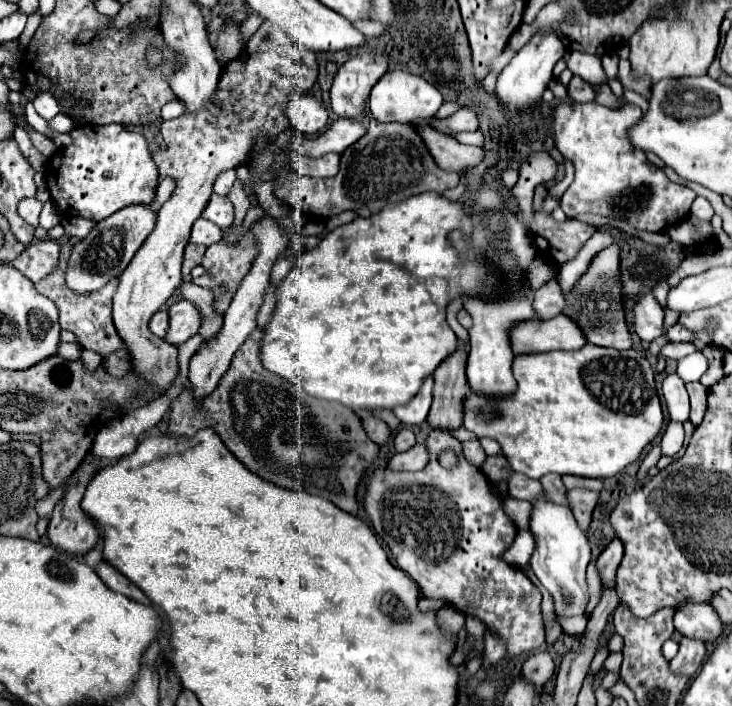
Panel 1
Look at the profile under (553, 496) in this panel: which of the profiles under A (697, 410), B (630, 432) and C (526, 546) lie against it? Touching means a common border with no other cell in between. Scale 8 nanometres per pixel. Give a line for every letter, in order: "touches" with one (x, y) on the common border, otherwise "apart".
A: apart
B: touches (551, 472)
C: apart

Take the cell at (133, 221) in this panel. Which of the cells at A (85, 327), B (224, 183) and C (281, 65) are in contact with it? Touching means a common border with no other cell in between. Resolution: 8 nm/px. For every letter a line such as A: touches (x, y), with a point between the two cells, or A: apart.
A: touches (73, 289)
B: apart
C: touches (142, 243)

